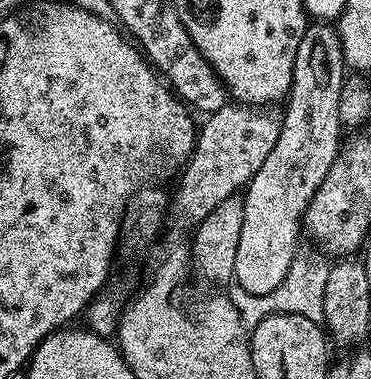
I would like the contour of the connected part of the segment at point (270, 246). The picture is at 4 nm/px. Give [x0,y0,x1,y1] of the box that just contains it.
[233,21,346,297]

